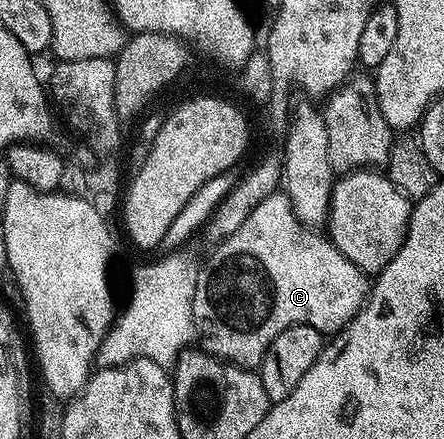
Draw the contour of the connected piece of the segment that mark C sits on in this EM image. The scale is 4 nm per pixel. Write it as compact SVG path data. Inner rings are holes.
M263 194L240 229L210 251L210 260L198 272L194 330L201 350L227 363L235 363L237 367L258 369L268 345L292 325L312 325L312 329L323 333L337 333L348 326L365 305L372 283L366 272L352 265L325 234L318 234L322 233L305 227L300 217L296 217L286 194Z

